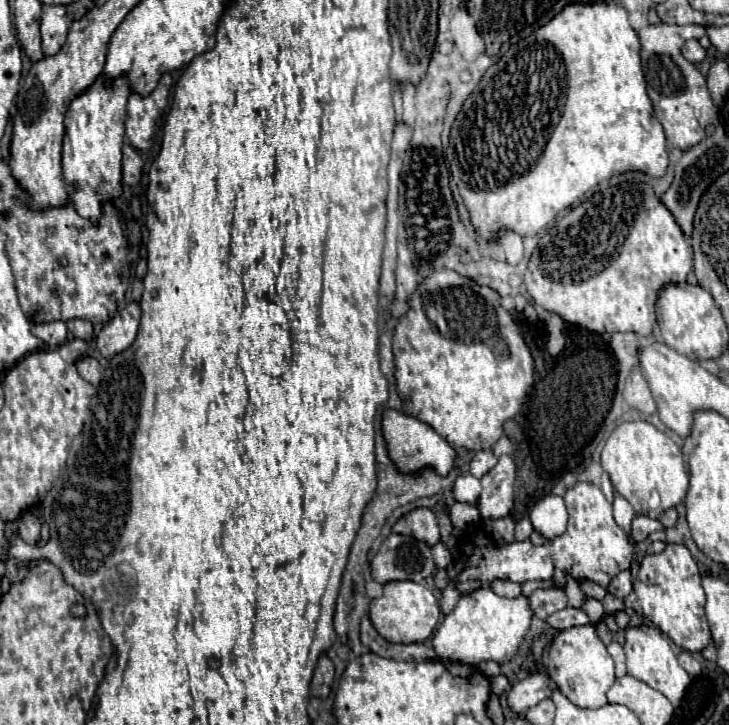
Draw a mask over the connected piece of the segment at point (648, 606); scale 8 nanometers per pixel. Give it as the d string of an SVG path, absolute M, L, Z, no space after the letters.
M667 545L657 555L645 555L633 591L623 599L627 609L653 621L677 647L685 651L703 651L711 643L711 631L705 619L705 591L701 587L701 573L685 545Z

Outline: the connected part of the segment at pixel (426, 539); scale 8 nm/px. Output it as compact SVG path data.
M415 509L403 515L395 525L393 533L401 535L415 535L417 541L427 543L429 547L439 543L439 519L433 509Z

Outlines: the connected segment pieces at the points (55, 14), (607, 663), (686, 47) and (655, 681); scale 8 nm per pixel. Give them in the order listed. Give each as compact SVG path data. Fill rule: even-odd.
M43 5L41 15L41 37L43 37L43 55L51 57L67 41L71 19L65 13L63 5Z
M587 599L583 611L591 619L591 623L581 625L581 627L569 627L563 629L551 643L549 647L549 659L547 659L547 673L555 681L557 689L577 707L583 709L597 709L607 703L607 689L615 681L615 665L611 655L607 653L607 647L597 635L595 625L603 621L603 605L595 599Z
M695 39L685 41L683 47L681 47L681 51L683 51L683 57L685 57L687 61L691 61L691 63L701 63L701 61L705 59L705 49L703 49L703 47L699 45L699 41L695 41Z
M639 625L639 627L629 627L625 633L625 655L627 655L627 671L635 679L641 679L649 687L661 691L673 707L679 707L683 693L687 685L691 683L689 673L677 663L677 657L669 645L669 641L663 637L663 633L657 627L651 625Z

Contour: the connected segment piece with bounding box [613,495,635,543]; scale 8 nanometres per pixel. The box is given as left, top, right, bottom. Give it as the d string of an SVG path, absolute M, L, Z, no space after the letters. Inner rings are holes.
M617 495L615 501L613 501L613 515L615 515L617 525L625 531L629 543L633 543L633 537L631 537L631 521L635 517L635 511L631 509L631 505L621 495Z

